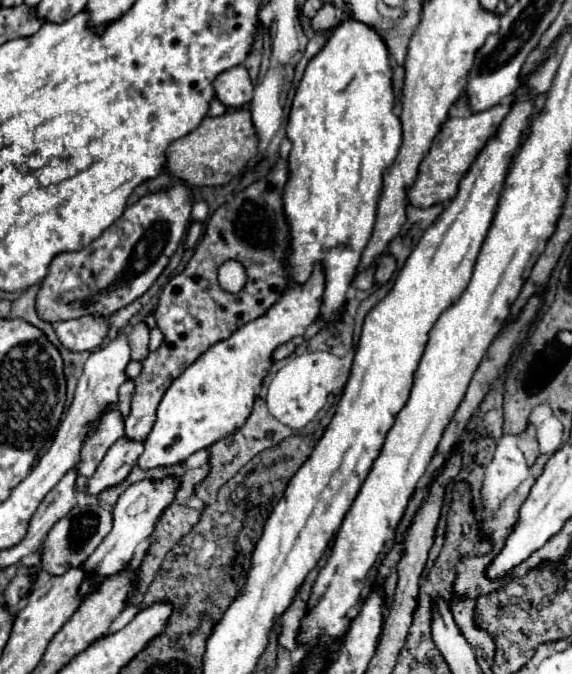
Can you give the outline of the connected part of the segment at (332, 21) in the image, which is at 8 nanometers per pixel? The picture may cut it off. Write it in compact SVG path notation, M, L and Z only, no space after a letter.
M322 5L322 9L312 17L312 29L314 31L328 31L336 25L336 9L334 5Z

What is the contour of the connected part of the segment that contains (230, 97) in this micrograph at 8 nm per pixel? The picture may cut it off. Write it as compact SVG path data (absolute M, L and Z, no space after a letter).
M244 65L232 67L220 73L214 81L216 99L222 101L226 107L242 107L252 99L252 81Z

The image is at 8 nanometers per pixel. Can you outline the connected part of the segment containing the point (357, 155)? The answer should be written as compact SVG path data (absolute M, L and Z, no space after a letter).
M346 17L338 23L326 45L310 59L304 77L296 89L290 117L288 117L288 139L292 151L288 157L290 179L284 189L284 213L292 233L290 281L304 283L312 267L322 261L326 275L326 291L320 317L324 321L336 321L344 305L346 291L356 275L360 255L372 235L376 203L382 189L382 175L390 163L394 163L398 147L402 143L400 121L394 113L394 89L392 89L392 67L386 43L366 23Z

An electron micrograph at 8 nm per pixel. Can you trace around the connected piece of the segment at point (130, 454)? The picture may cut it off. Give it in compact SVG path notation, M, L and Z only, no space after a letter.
M126 437L118 439L118 443L114 443L114 447L110 447L106 457L98 465L96 473L90 477L88 493L98 495L102 489L124 481L128 477L130 469L136 465L136 459L140 457L142 451L144 451L144 441L126 439Z

